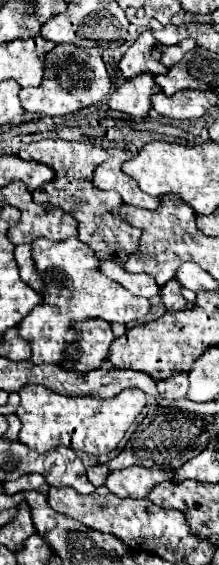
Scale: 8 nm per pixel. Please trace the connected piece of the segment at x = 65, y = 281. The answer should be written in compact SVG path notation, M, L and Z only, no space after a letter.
M40 237L32 243L32 259L44 281L44 305L32 309L32 313L24 319L24 331L20 331L20 337L32 347L32 355L28 361L32 361L34 365L60 365L68 357L78 357L76 353L68 355L68 345L74 345L78 341L76 331L72 329L74 323L104 319L108 323L128 325L132 321L144 319L144 315L152 307L148 299L136 297L116 281L108 279L100 271L100 259L94 255L94 251L76 237L70 237L66 241L50 241Z

